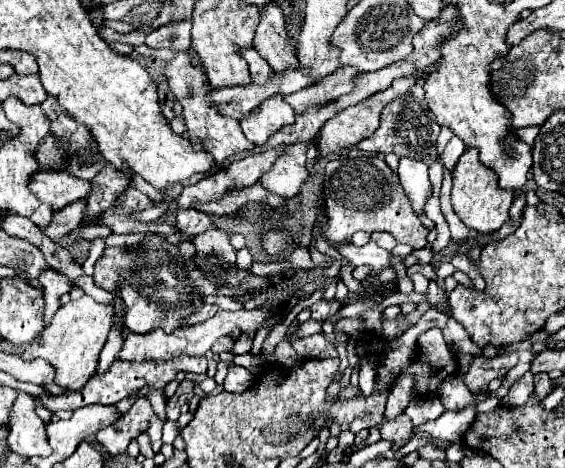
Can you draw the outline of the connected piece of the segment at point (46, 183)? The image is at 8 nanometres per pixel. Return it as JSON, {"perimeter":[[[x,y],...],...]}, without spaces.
{"perimeter":[[[40,170],[30,180],[28,188],[38,196],[40,202],[50,204],[54,210],[62,210],[80,198],[88,198],[92,184],[70,176],[68,172]]]}

